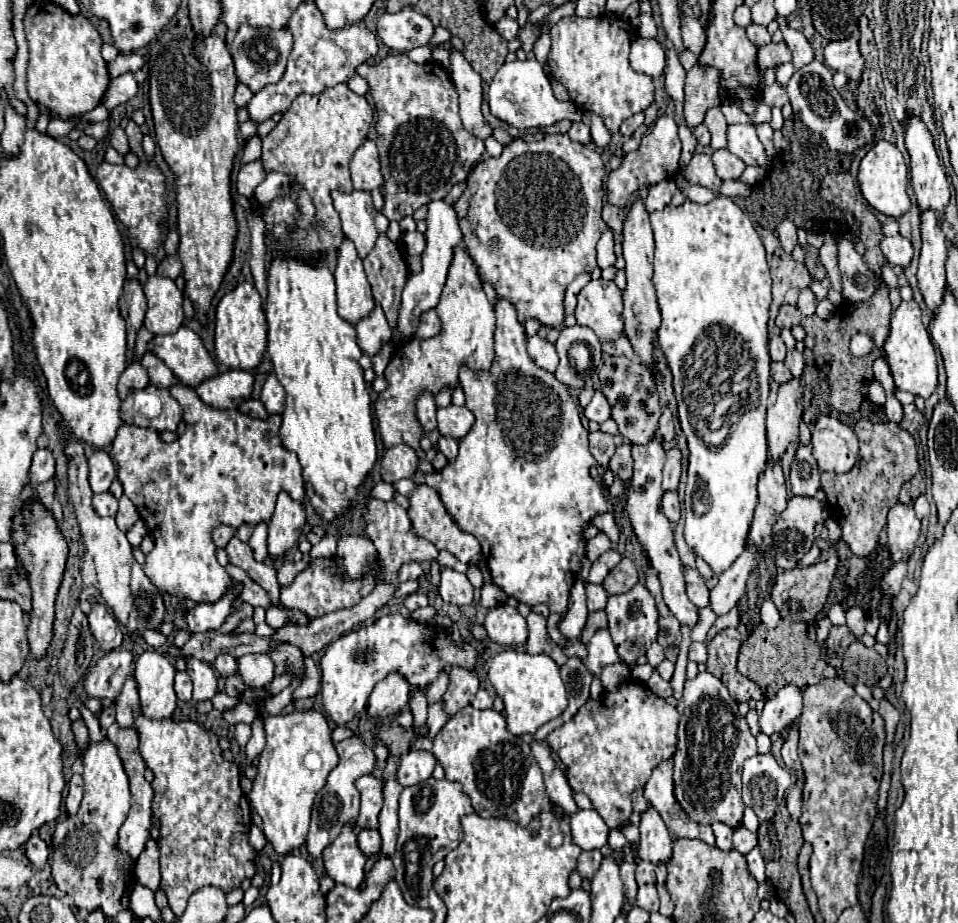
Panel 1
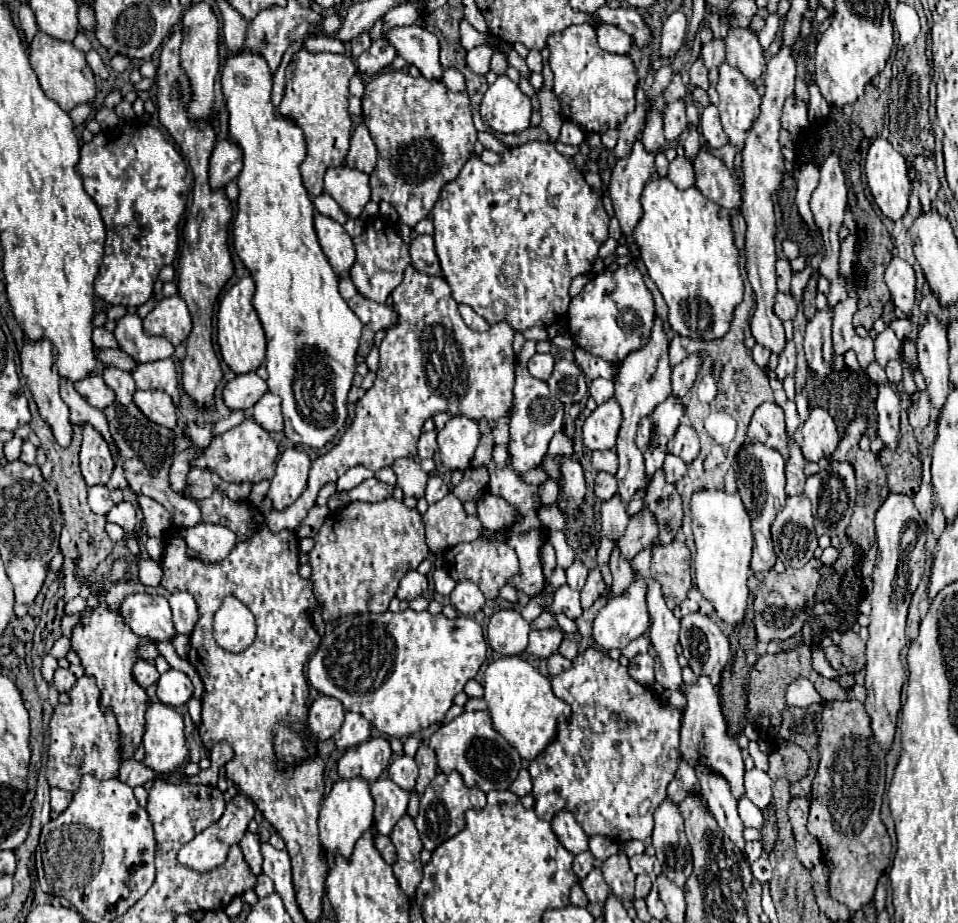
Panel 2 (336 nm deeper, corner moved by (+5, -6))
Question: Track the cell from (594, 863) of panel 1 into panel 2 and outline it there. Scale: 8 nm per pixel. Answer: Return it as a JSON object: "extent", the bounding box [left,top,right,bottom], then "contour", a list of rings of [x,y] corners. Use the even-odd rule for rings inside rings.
{"extent":[581,868,611,904],"contour":[[[593,868],[587,874],[587,878],[581,880],[581,886],[583,886],[589,902],[597,902],[597,904],[603,904],[605,898],[609,896],[609,892],[611,892],[611,888],[607,886],[607,882],[605,882],[605,878],[603,878],[599,868]]]}

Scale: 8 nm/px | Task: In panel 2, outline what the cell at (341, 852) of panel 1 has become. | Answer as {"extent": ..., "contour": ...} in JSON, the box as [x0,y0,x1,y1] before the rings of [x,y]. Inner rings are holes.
{"extent":[319,778,373,858],"contour":[[[351,778],[351,780],[337,780],[329,792],[329,796],[323,800],[321,814],[319,814],[319,834],[321,844],[329,858],[333,858],[337,852],[349,858],[353,852],[355,842],[363,836],[363,832],[373,824],[373,798],[371,798],[371,786],[365,778]]]}

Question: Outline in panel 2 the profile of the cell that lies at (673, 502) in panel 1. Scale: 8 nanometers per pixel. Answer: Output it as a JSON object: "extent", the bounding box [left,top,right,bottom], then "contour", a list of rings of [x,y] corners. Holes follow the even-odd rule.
{"extent":[663,454,687,484],"contour":[[[669,454],[669,456],[665,458],[663,472],[665,472],[665,476],[667,476],[667,482],[675,484],[675,482],[679,482],[679,480],[685,476],[685,472],[687,472],[687,464],[685,464],[679,456]]]}

